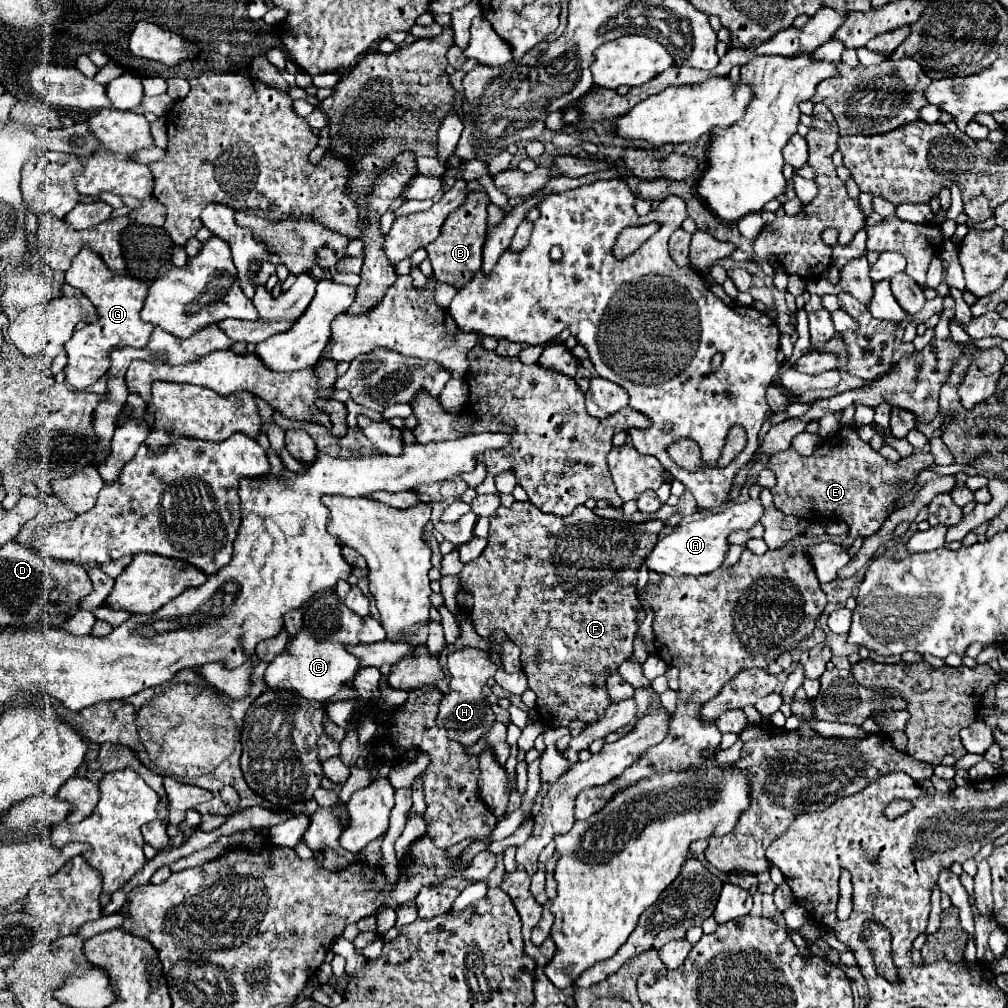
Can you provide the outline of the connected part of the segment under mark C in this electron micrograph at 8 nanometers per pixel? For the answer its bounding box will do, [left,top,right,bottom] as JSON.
[263,591,387,703]

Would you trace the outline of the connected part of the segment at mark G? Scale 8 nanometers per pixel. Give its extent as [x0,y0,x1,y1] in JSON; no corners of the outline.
[64,249,153,391]

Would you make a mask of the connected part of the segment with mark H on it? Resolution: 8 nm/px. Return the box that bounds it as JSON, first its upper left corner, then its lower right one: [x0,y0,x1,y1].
[437,647,497,747]

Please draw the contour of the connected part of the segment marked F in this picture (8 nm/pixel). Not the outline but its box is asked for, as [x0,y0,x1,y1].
[459,501,663,727]

